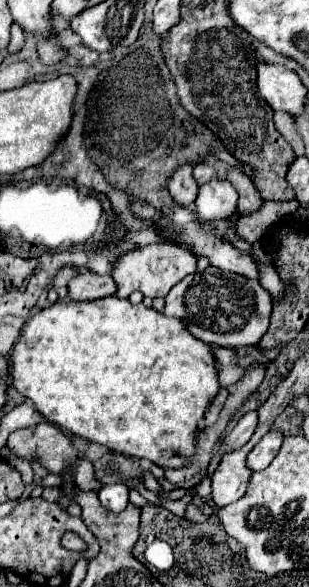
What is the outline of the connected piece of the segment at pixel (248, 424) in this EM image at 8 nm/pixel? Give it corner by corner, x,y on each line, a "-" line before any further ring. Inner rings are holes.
248,411
246,415
242,415
240,421
236,423
236,427
228,435
224,435
224,439
220,441
220,453
224,455
224,453
236,451
242,445
246,445
246,441
252,437
252,433
256,429
256,421
258,421
256,411

